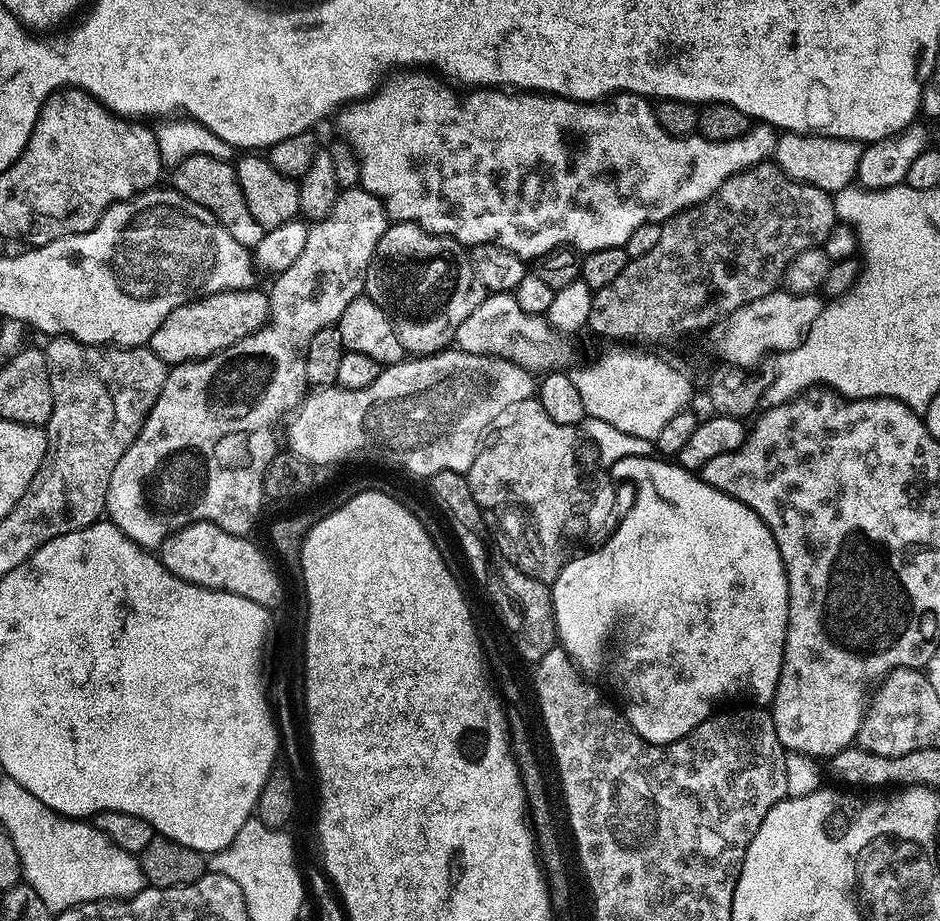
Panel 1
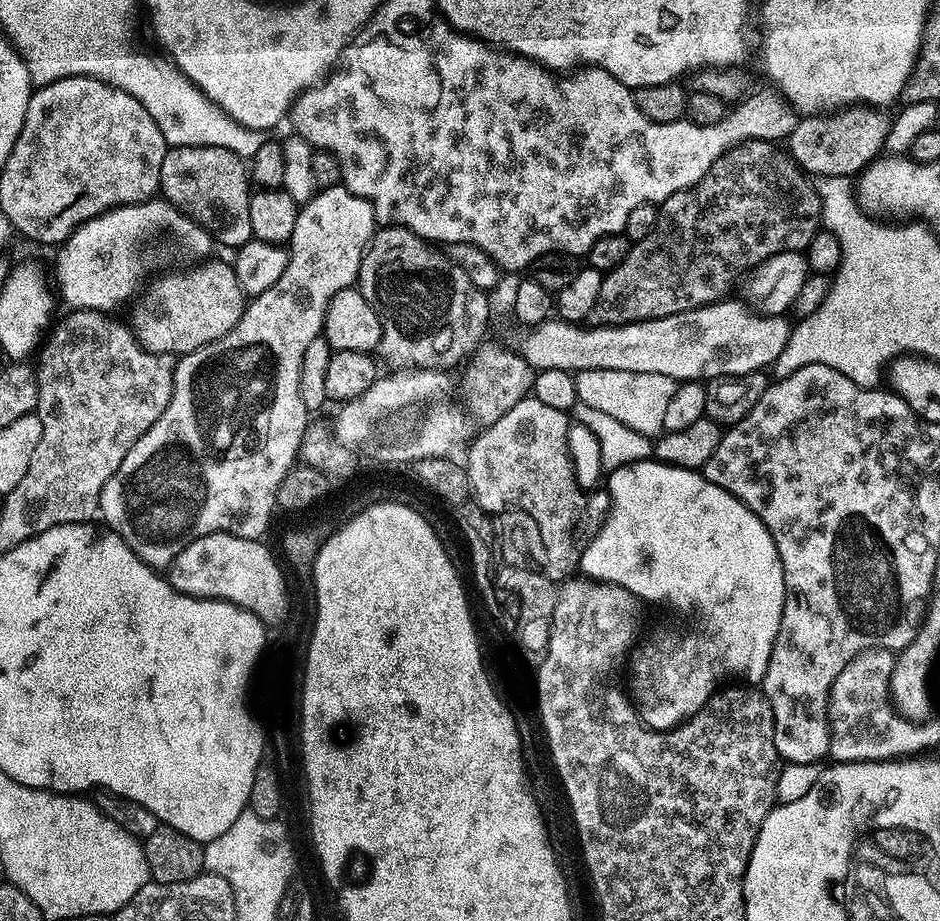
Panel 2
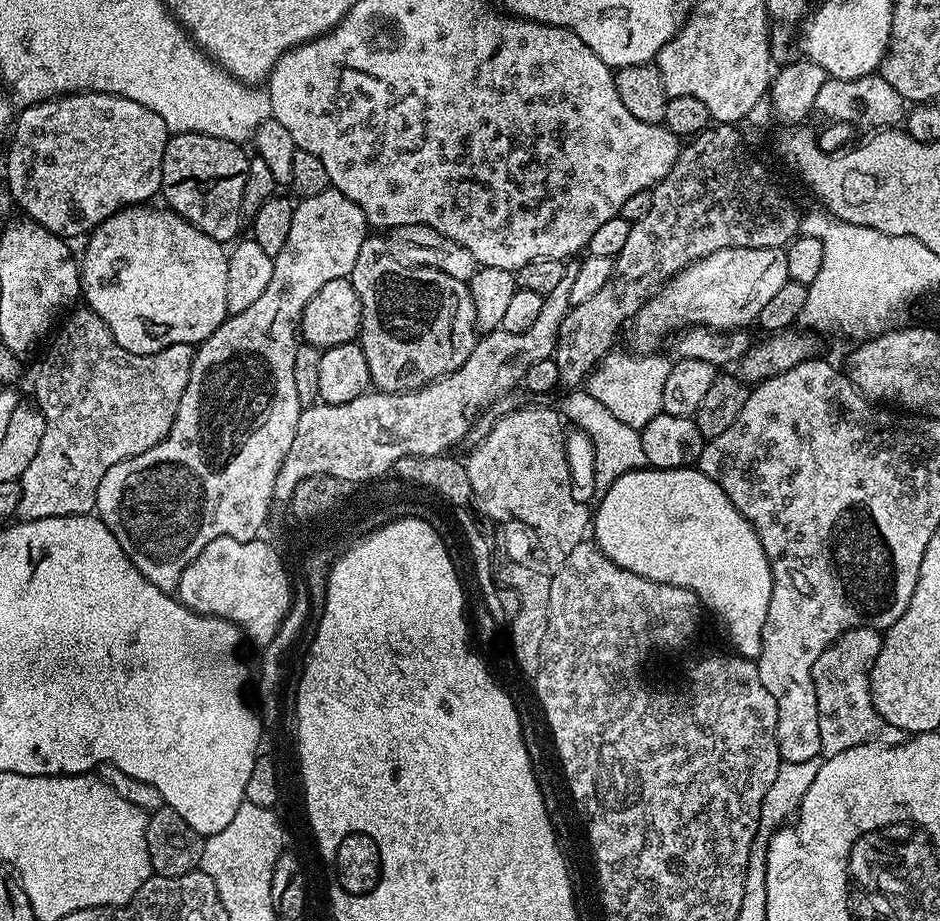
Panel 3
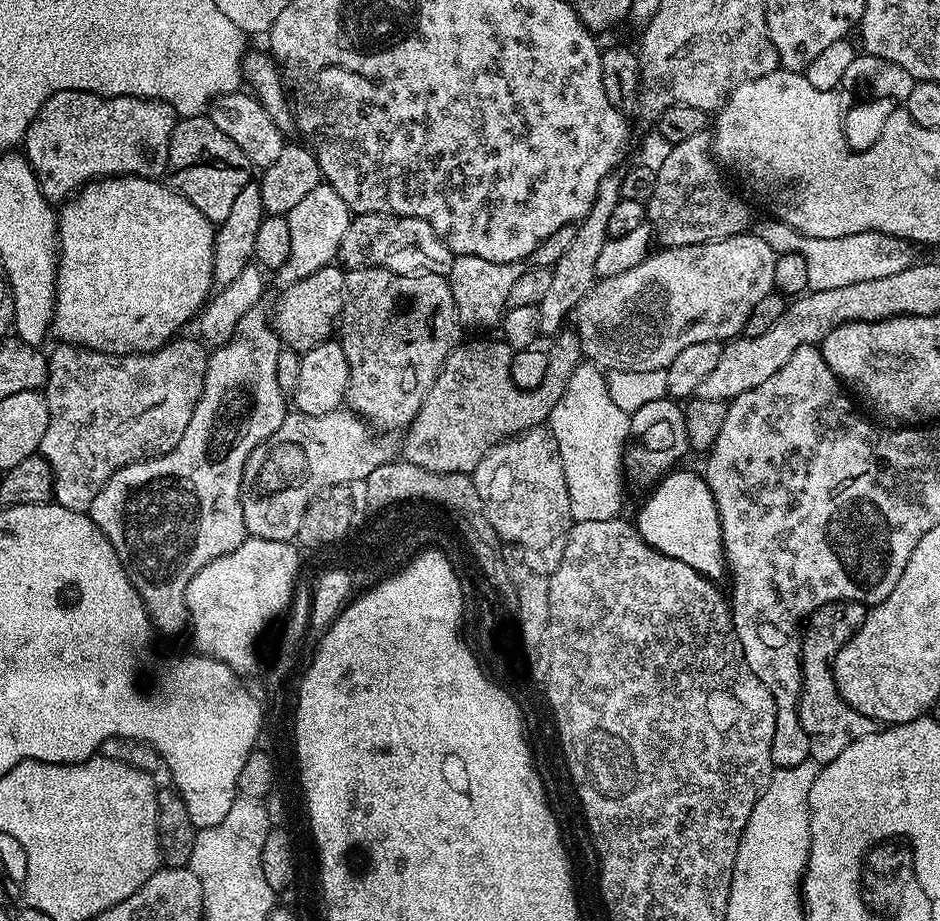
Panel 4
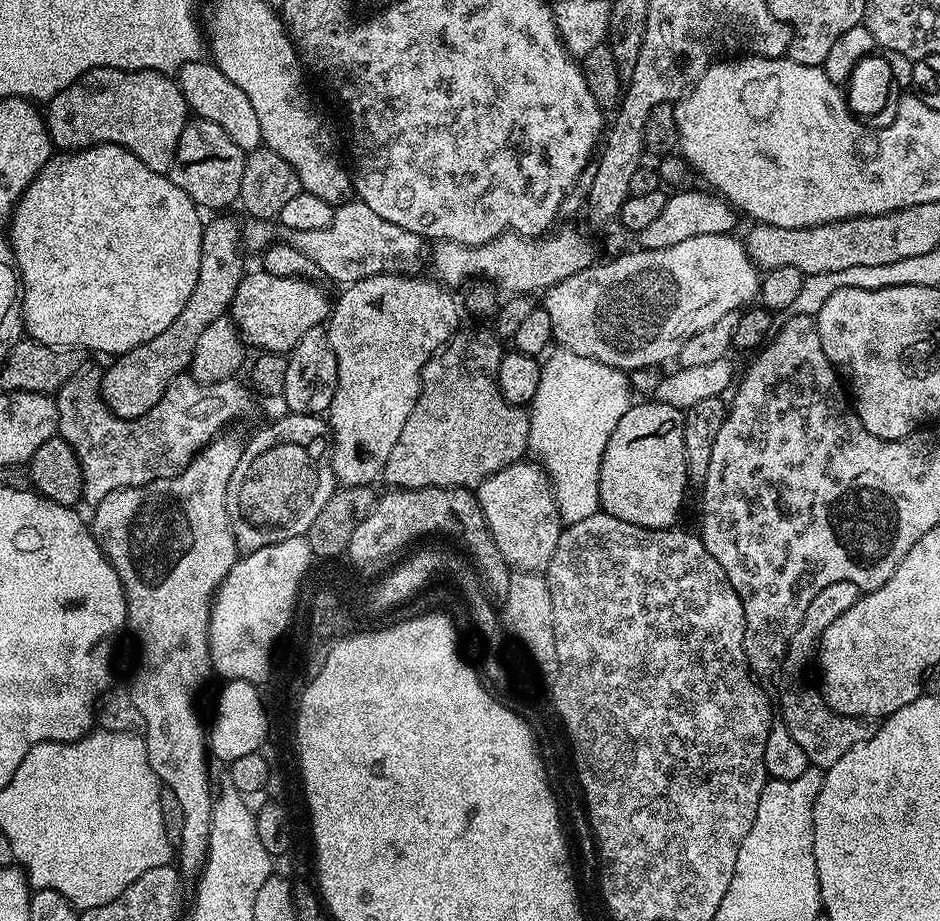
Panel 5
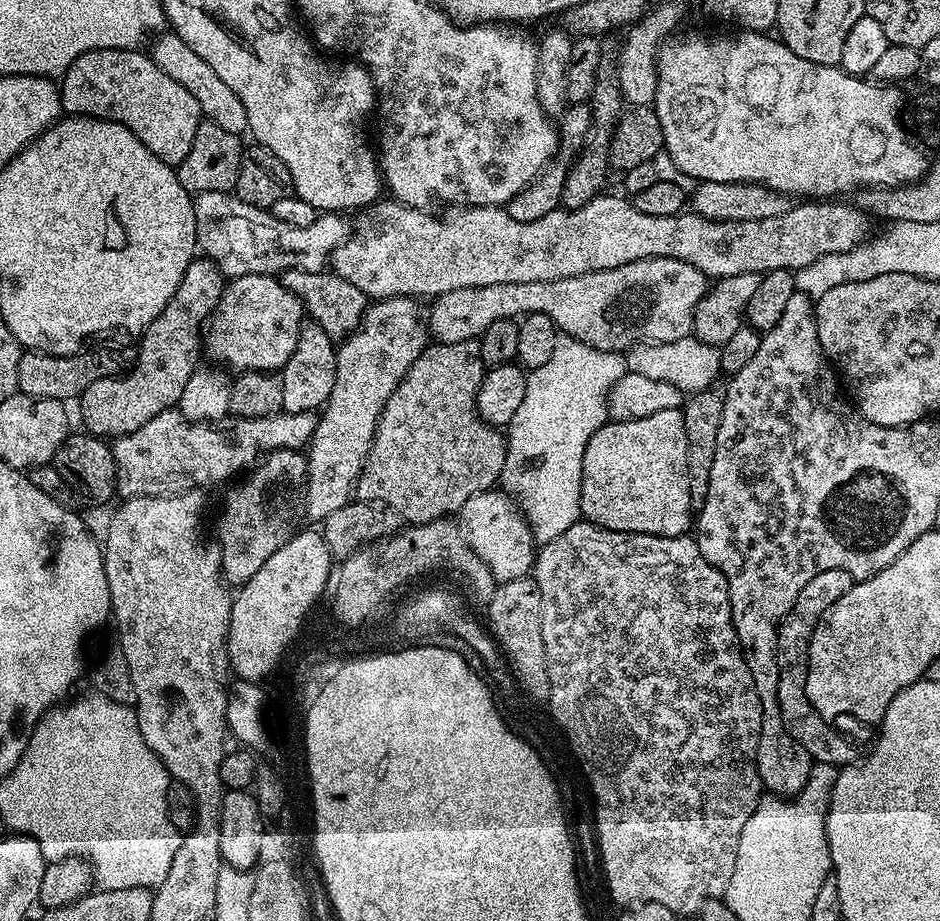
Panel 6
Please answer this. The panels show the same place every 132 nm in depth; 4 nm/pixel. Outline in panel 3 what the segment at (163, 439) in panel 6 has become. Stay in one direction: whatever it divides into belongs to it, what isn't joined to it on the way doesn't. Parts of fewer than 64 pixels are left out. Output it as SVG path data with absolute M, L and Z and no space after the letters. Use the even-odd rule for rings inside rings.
M86 306L72 311L67 313L68 321L55 329L52 345L36 376L34 403L44 415L46 430L42 434L38 454L34 454L30 466L26 466L18 481L20 501L16 516L20 520L89 515L96 507L96 488L106 470L150 450L150 446L156 446L168 436L178 402L182 400L182 390L186 390L189 378L193 345L166 346L166 350L158 350L154 354L130 354L130 350L122 350L122 346L114 342L114 334L106 322L98 318L98 314Z

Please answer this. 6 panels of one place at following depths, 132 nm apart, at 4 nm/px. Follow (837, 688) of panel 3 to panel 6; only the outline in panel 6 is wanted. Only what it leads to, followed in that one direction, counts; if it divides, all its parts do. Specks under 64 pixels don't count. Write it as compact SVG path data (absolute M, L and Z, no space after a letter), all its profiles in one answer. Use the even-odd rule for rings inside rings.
M822 570L822 574L814 574L814 578L810 578L810 582L806 582L806 586L802 586L802 594L798 594L794 606L784 615L776 629L778 634L776 661L778 662L780 717L786 730L790 730L794 742L806 746L813 761L818 764L843 766L851 764L858 756L855 742L840 736L839 730L832 728L836 726L822 719L806 698L808 647L810 646L810 638L816 629L816 623L819 622L820 616L830 605L838 602L838 598L842 598L842 594L846 594L846 590L852 588L853 583L851 574L846 570Z

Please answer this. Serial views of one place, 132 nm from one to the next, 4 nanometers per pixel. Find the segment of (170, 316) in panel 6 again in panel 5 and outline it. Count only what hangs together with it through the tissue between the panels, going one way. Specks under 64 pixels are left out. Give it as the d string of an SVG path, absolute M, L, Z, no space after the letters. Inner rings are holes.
M228 214L213 215L216 217L204 225L198 282L194 282L194 294L190 294L186 306L182 306L182 314L178 314L178 318L174 318L174 322L170 322L170 326L166 326L158 338L150 338L150 342L123 352L111 361L108 369L103 369L100 393L108 409L118 418L138 418L158 406L173 378L189 371L194 346L198 346L202 330L206 330L214 318L225 315L231 309L234 294L246 275L245 253L242 251L241 221L224 215Z

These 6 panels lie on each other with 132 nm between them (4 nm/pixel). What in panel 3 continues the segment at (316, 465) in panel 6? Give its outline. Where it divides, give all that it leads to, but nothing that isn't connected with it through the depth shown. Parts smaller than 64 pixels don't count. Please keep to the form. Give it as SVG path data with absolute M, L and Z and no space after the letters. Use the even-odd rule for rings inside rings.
M380 234L369 235L368 239L362 242L362 250L358 250L358 258L354 261L354 270L351 277L354 290L358 294L360 303L360 335L358 343L362 354L366 354L366 366L370 366L370 378L372 384L381 392L414 392L418 388L425 388L433 380L438 380L448 373L458 370L470 358L478 339L478 331L475 322L474 302L471 300L469 285L458 278L450 278L450 274L442 274L442 270L433 268L413 268L410 264L403 264L392 252L387 239Z

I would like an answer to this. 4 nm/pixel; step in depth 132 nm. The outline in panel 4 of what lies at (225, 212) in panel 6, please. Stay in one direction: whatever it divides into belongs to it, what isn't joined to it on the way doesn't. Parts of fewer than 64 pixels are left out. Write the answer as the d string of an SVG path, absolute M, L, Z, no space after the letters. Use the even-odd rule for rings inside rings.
M385 212L353 215L350 226L346 226L346 235L342 237L338 257L339 263L348 270L385 268L403 276L434 274L442 277L447 277L453 259L453 252L430 222L409 216L387 216Z

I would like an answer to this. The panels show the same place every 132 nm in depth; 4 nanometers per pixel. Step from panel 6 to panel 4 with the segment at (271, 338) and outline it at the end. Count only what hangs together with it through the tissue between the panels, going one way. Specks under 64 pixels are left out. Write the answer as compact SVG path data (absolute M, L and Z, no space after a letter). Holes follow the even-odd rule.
M329 266L310 274L310 278L302 278L287 285L281 291L284 293L277 298L276 312L274 308L270 320L283 347L293 348L302 354L306 350L314 350L314 346L333 335L340 319L340 311L344 308L345 275L343 267Z

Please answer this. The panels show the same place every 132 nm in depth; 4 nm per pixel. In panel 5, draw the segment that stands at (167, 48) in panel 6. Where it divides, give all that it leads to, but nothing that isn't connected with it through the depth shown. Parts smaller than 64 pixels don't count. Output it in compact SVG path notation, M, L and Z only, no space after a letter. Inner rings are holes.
M201 58L184 65L178 73L178 83L189 109L199 119L214 122L214 126L222 126L222 130L226 130L230 139L245 153L255 152L261 147L262 126L258 126L258 113L254 106L250 106L250 98L246 98L246 94L238 90L238 86L234 86L234 82L230 82L230 78L226 78L226 74L222 74L215 64Z

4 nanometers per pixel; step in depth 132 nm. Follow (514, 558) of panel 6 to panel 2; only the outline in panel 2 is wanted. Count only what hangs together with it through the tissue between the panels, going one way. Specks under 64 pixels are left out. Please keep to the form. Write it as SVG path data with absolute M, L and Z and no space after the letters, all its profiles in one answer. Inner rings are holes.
M527 395L524 399L519 400L516 405L510 410L506 410L506 414L502 414L502 418L498 418L492 424L487 425L483 429L484 433L480 437L473 439L467 445L466 453L468 452L468 464L466 463L466 471L468 473L468 487L471 495L474 497L474 504L477 509L485 508L488 512L504 512L507 508L517 508L520 512L525 512L530 519L533 520L535 531L542 534L542 542L546 546L546 562L543 566L544 575L557 582L564 582L573 575L580 567L580 559L584 553L585 546L588 545L590 537L594 532L594 523L588 517L588 500L584 497L584 492L580 489L580 484L576 481L576 472L572 469L572 456L568 453L568 420L570 424L569 413L562 410L554 410L550 406L538 402L538 398L534 395Z

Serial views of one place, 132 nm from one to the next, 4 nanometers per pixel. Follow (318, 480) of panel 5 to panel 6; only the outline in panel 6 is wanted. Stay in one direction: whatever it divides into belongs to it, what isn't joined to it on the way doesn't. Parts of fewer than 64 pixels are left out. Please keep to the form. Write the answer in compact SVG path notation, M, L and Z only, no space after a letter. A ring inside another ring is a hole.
M295 448L270 452L244 478L237 488L228 492L228 505L224 508L224 517L220 520L216 537L220 546L221 575L229 585L236 584L235 586L242 586L250 578L254 578L254 574L262 570L266 558L270 558L274 550L287 542L293 531L292 519L296 512L298 516L302 493L306 487L307 455Z

